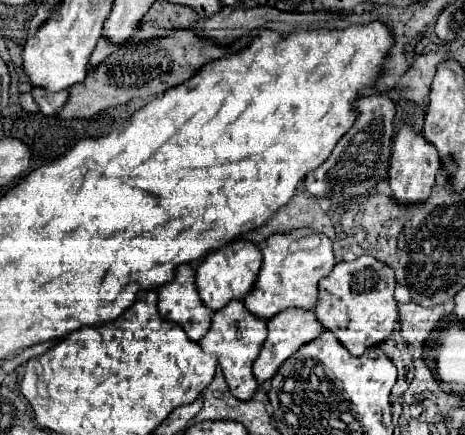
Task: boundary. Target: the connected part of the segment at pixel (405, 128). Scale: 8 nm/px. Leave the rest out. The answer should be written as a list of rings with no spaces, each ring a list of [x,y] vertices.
[[[403,124],[393,140],[393,158],[389,168],[391,196],[401,204],[423,202],[435,184],[435,174],[439,168],[441,168],[441,162],[435,146],[431,146],[431,142],[423,138],[423,132],[417,132],[411,124]]]

